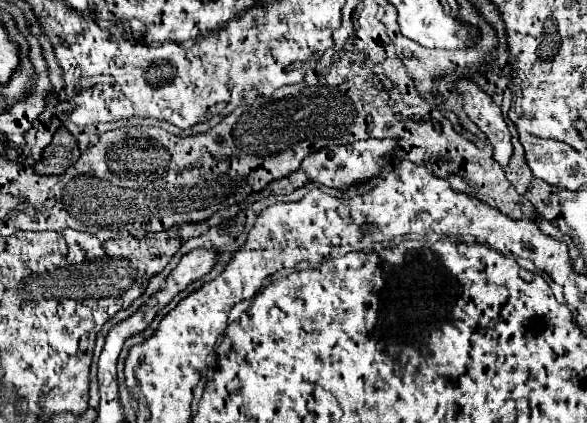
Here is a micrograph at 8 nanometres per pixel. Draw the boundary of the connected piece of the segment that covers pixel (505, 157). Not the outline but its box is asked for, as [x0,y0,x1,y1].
[455,78,513,166]

